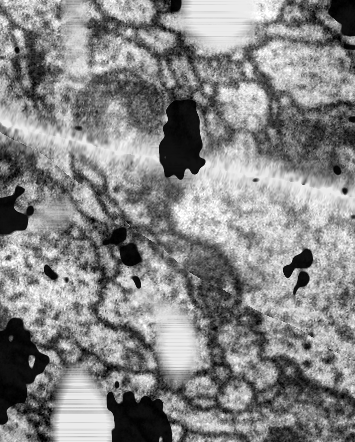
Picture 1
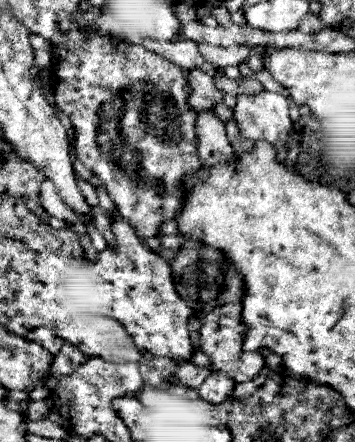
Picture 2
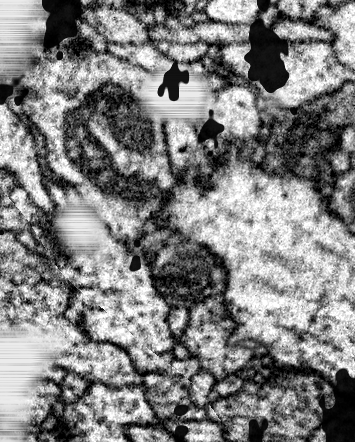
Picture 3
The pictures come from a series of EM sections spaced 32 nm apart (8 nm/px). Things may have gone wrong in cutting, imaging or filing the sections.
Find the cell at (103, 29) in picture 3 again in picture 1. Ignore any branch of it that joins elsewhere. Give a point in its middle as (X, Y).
(124, 1)

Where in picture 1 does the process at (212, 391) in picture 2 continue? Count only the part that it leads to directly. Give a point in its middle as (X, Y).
(239, 395)

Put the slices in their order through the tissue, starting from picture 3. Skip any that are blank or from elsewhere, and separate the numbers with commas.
3, 2, 1

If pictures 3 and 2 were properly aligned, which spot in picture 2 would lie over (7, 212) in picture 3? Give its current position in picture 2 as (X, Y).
(16, 178)

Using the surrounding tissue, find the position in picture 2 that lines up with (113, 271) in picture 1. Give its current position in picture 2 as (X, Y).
(94, 262)

